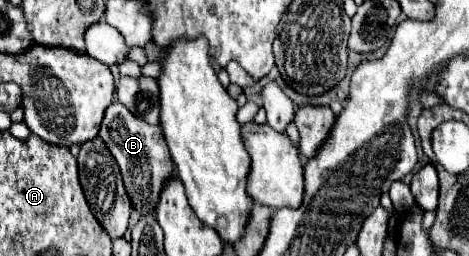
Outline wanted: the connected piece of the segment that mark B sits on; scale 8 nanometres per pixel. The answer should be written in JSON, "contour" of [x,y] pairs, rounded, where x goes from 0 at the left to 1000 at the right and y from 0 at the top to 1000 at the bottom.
{"contour":[[[241,395],[224,434],[211,535],[224,551],[224,566],[232,574],[232,590],[254,637],[254,660],[258,660],[271,754],[284,785],[284,809],[296,816],[301,832],[326,824],[339,785],[339,746],[348,730],[348,707],[373,676],[343,496],[305,480],[305,465],[292,465],[267,410]]]}

